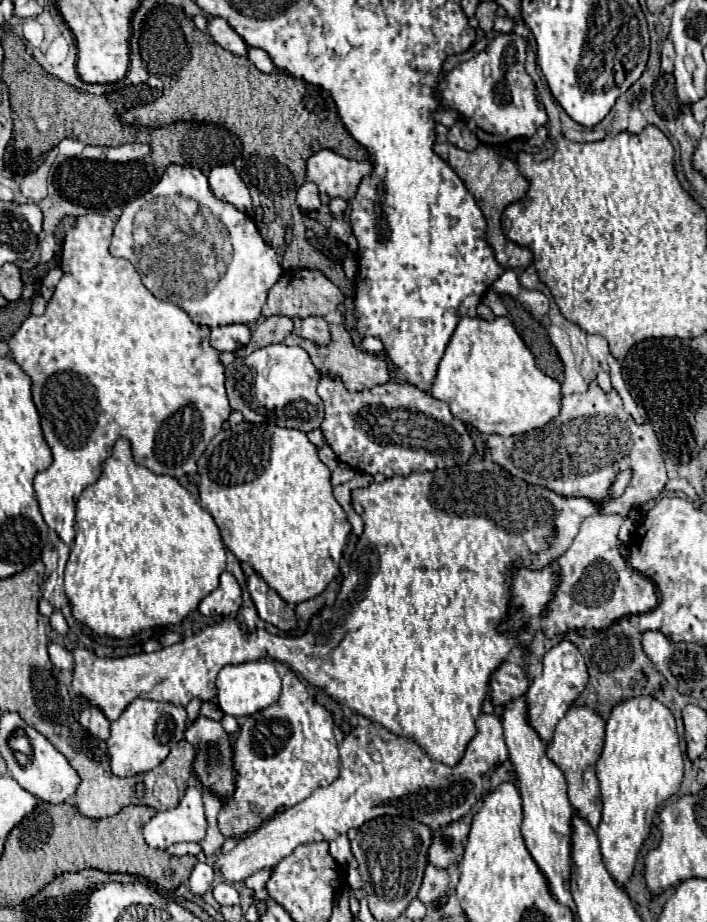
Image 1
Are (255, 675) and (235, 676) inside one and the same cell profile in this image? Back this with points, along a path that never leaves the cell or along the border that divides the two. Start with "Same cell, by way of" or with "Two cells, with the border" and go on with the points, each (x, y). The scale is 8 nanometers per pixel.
Same cell, by way of (247, 670)

